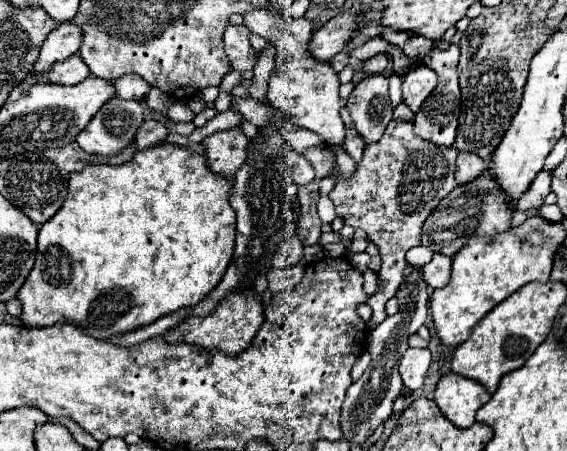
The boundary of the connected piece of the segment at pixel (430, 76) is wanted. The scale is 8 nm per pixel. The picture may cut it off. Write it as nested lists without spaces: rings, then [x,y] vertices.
[[[417,64],[403,76],[403,102],[417,112],[423,100],[435,90],[437,74],[425,64]]]

